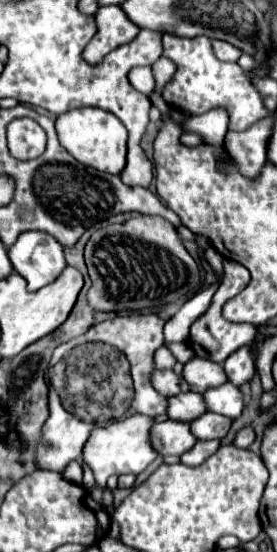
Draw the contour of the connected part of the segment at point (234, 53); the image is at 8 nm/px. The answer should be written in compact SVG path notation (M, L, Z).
M214 39L211 41L211 45L213 45L215 57L221 59L221 61L233 61L235 63L241 57L241 51L237 47L225 43L225 41Z

